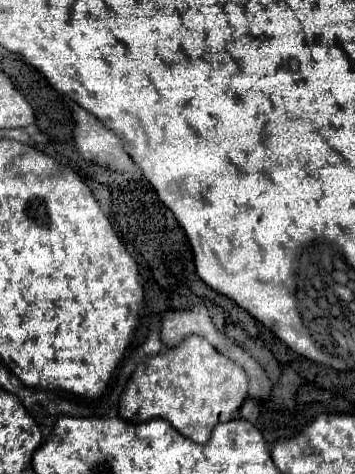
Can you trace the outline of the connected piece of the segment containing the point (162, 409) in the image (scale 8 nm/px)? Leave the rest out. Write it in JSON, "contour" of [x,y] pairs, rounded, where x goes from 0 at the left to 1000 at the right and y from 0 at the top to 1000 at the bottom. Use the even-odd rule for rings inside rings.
{"contour":[[[527,711],[493,741],[470,736],[392,766],[341,833],[335,880],[363,892],[403,892],[431,880],[476,884],[510,918],[549,935],[583,935],[600,901],[617,888],[651,888],[679,863],[696,808],[690,783],[668,766],[611,745],[572,711]]]}

